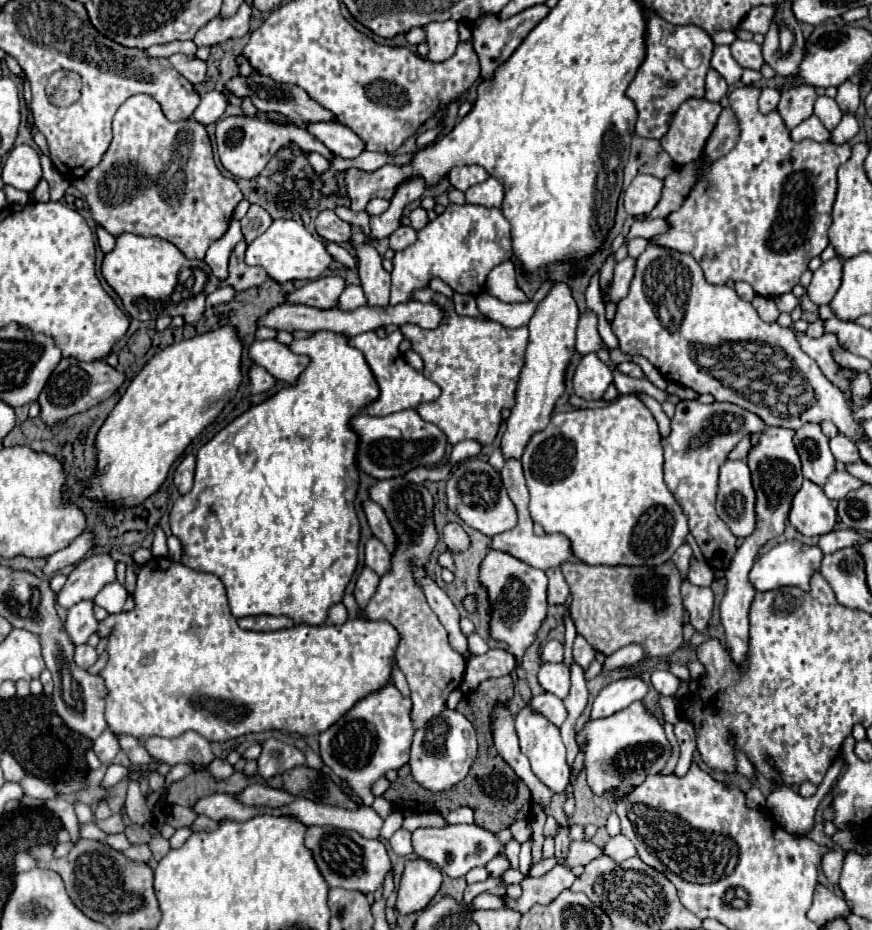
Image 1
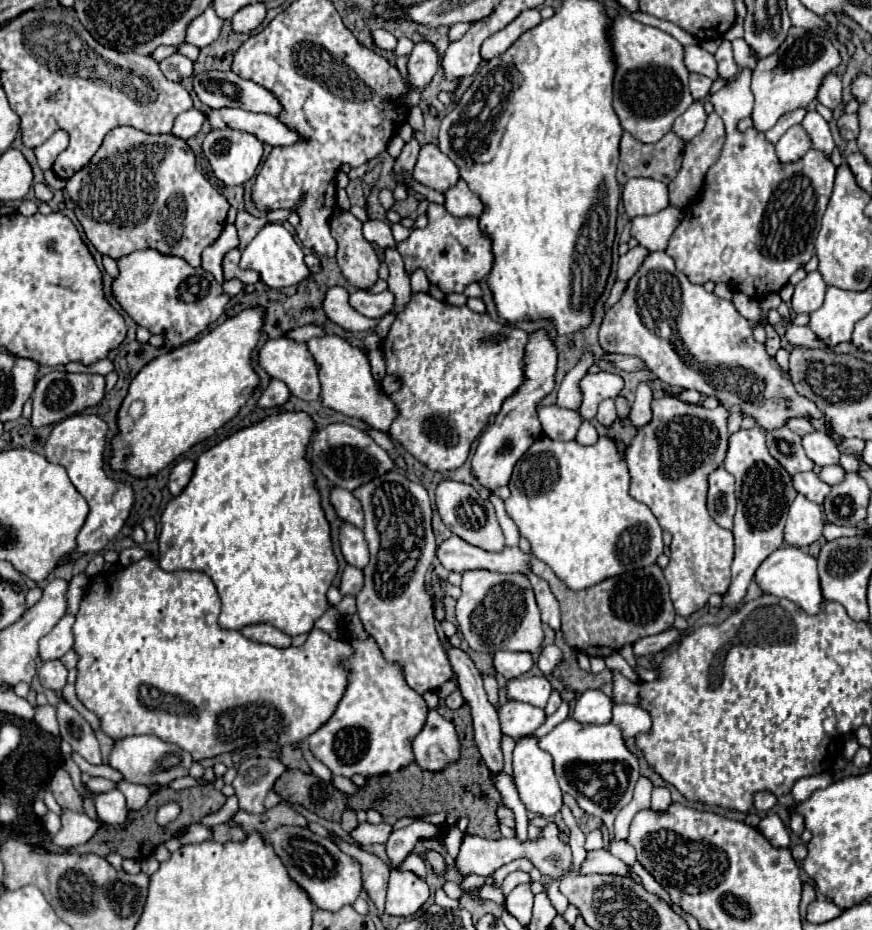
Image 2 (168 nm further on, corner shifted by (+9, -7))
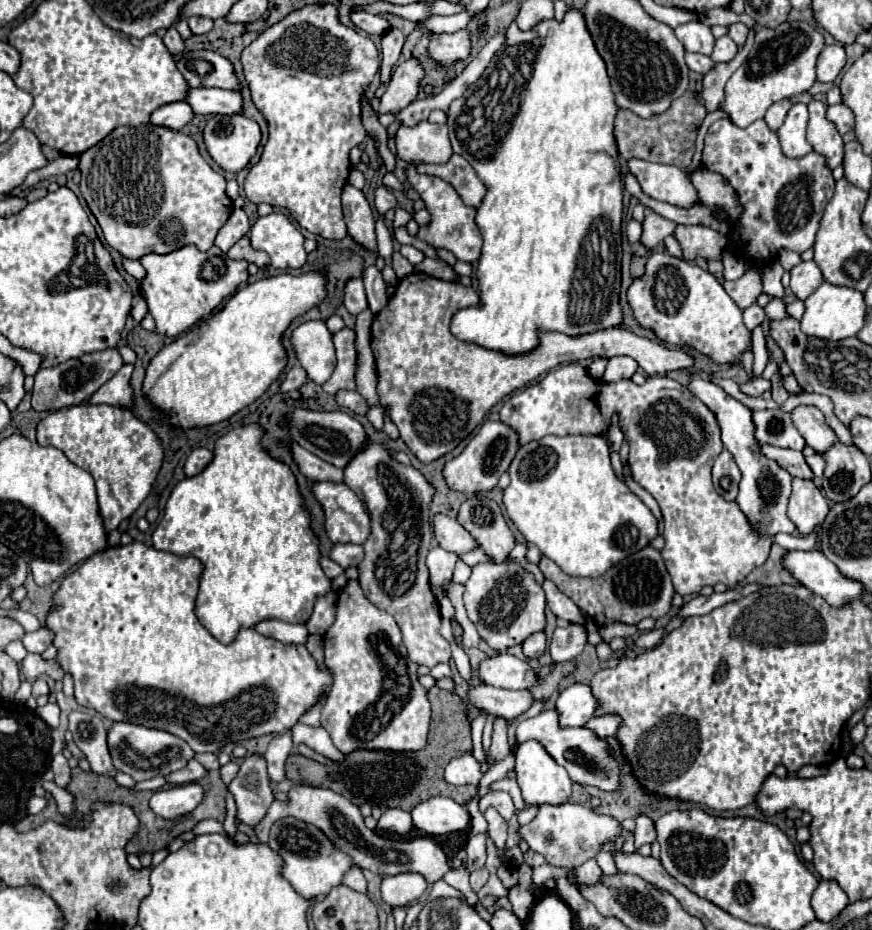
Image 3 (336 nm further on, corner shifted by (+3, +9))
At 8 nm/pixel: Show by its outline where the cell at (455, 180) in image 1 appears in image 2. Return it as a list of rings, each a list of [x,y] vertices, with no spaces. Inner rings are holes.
[[[426,144],[420,148],[412,178],[432,190],[446,192],[448,188],[456,186],[456,182],[460,180],[460,172],[456,164],[438,150],[438,146]]]

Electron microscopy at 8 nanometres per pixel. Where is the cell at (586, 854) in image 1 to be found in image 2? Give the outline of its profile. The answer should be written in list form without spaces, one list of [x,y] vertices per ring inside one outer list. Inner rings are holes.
[[[604,848],[596,850],[596,852],[588,852],[586,860],[580,866],[580,872],[582,874],[620,874],[620,876],[632,876],[634,880],[640,882],[640,878],[634,876],[620,858],[612,856]]]

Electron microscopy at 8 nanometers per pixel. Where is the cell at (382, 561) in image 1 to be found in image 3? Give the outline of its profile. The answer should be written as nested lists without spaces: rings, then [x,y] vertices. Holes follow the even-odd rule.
[[[314,482],[312,494],[324,510],[324,528],[334,544],[364,544],[370,532],[368,512],[344,482]]]

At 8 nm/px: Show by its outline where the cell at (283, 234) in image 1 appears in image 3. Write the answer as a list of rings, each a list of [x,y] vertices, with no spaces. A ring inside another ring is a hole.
[[[282,212],[258,218],[250,228],[250,242],[252,248],[268,252],[274,268],[302,268],[306,262],[304,236]]]

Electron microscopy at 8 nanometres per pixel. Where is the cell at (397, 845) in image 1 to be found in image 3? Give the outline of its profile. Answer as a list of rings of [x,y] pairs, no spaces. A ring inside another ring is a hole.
[[[436,796],[418,804],[412,810],[412,820],[418,830],[430,836],[460,832],[470,826],[470,814],[466,806],[444,796]]]

